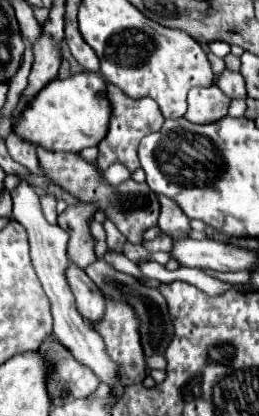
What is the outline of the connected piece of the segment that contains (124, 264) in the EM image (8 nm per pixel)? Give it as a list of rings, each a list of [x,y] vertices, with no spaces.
[[[107,252],[104,261],[112,265],[116,270],[132,275],[137,279],[144,278],[142,272],[136,263],[130,261],[124,254],[117,254],[115,252]]]

